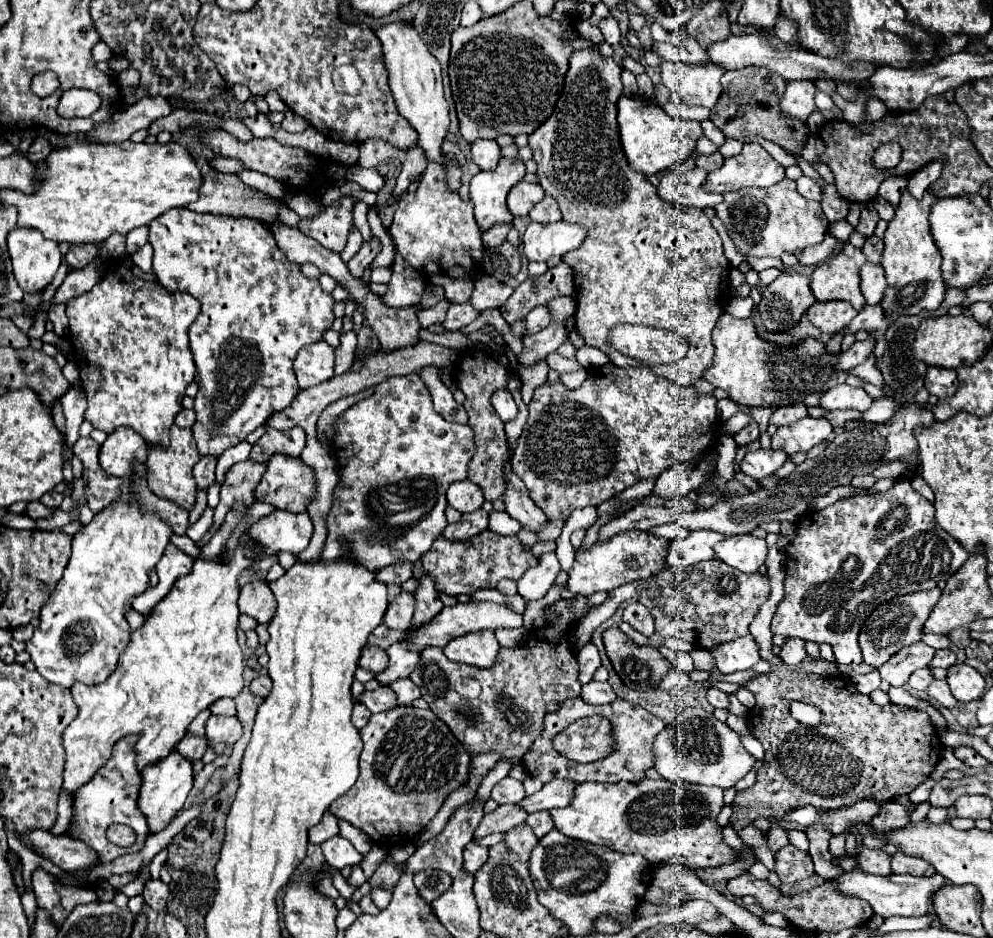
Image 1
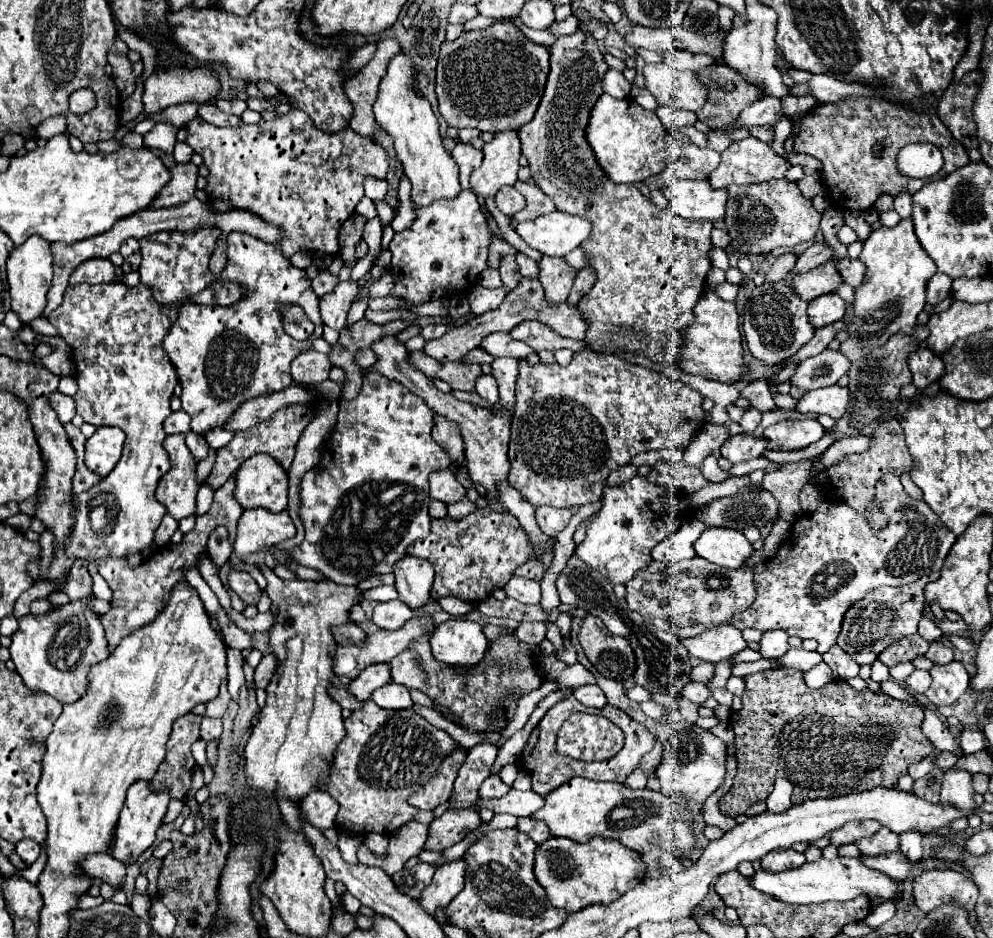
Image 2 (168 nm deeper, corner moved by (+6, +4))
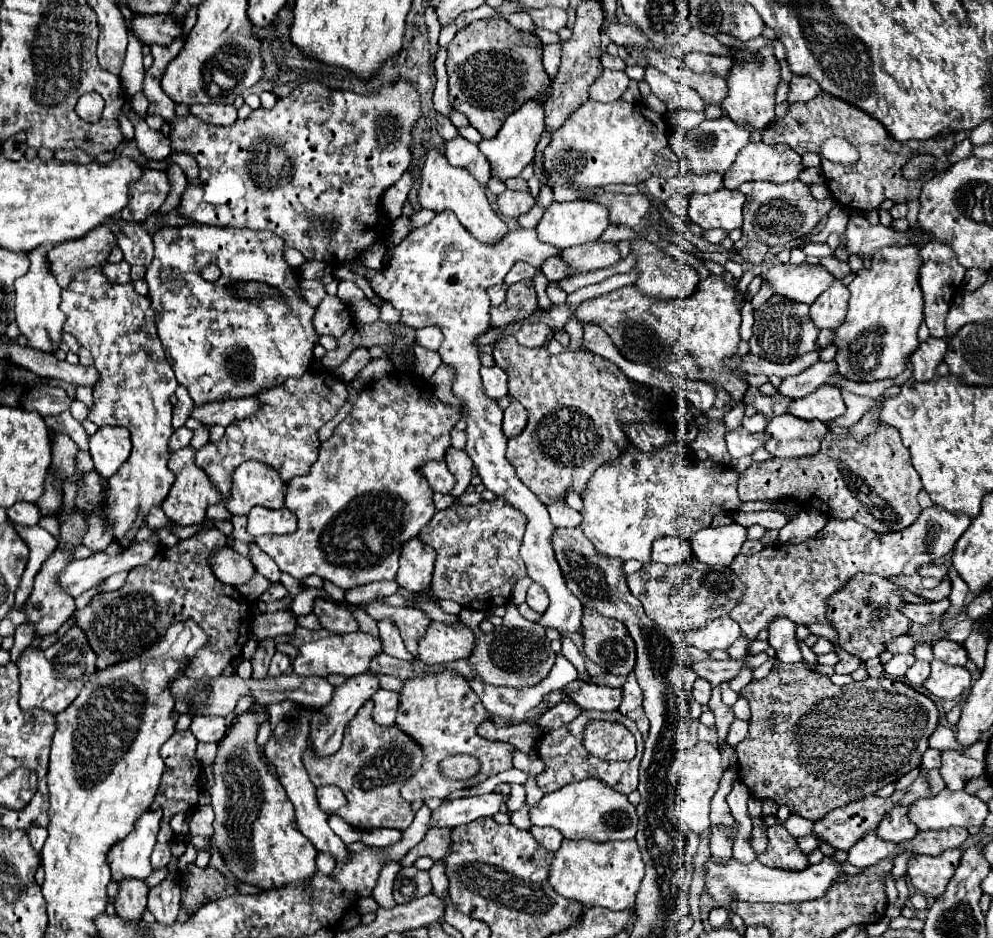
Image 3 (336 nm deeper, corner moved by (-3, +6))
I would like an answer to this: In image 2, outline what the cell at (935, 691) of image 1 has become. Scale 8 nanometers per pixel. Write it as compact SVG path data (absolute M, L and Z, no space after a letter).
M914 671L908 679L906 679L906 685L908 685L908 689L912 689L912 691L916 691L916 693L924 693L930 685L932 685L932 677L930 677L930 673L928 671Z

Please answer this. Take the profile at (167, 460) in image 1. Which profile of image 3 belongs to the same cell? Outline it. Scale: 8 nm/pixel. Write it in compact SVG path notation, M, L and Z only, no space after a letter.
M193 447L179 449L169 459L169 469L175 475L175 483L173 483L173 487L169 491L169 497L161 503L161 509L165 511L167 519L171 523L177 523L177 525L201 525L205 521L207 507L217 505L221 501L221 493L215 487L215 483L211 483L211 479L205 475L205 471L195 465L193 451L195 451Z

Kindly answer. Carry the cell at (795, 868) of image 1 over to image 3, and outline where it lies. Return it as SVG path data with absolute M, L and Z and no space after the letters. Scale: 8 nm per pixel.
M781 823L767 829L767 839L769 839L767 851L757 855L759 863L787 871L801 871L809 867L807 855L799 851L795 837L791 837Z

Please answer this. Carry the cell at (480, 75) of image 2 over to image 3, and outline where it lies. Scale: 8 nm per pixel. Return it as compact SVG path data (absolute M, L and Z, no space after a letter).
M501 17L473 21L457 31L447 47L445 65L449 75L451 107L461 111L483 139L495 137L507 115L519 109L529 97L537 97L537 93L551 83L547 81L547 73L541 65L539 39L529 31L515 29Z

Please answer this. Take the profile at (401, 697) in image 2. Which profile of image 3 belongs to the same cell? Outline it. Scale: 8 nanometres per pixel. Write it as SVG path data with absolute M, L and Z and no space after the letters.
M379 689L371 699L375 703L371 719L377 725L393 725L393 717L397 713L397 693L387 691L387 689Z

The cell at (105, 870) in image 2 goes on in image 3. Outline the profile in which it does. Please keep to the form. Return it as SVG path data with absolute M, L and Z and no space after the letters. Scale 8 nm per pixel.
M121 881L119 893L115 897L115 911L123 921L141 921L141 915L147 905L149 887L145 881Z

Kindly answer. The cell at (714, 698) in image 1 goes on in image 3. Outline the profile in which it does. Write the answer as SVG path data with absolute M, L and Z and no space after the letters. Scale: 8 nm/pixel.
M697 679L691 687L691 693L693 693L693 699L699 703L699 705L705 705L709 703L711 699L711 683L705 681L705 679Z

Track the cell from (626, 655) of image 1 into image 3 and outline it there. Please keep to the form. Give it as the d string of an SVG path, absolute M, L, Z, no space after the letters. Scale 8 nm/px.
M583 609L585 655L613 675L627 675L635 665L635 643L621 621Z

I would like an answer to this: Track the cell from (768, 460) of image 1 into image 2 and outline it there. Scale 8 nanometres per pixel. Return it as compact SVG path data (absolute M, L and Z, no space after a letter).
M740 433L740 435L732 435L722 447L722 457L726 457L730 463L746 463L752 459L758 459L764 455L764 451L768 449L768 443L764 441L764 437L754 437L750 433Z

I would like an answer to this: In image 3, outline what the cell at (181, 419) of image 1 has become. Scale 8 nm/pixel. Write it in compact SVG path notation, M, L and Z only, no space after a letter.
M179 427L179 429L171 435L171 439L169 439L169 451L173 453L173 451L177 451L177 449L187 447L189 441L191 441L191 435L193 435L191 429L187 429L187 427Z

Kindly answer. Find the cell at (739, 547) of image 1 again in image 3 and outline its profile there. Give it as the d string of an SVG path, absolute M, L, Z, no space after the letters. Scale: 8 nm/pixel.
M731 523L731 525L723 525L723 527L705 527L695 531L687 541L691 543L691 555L707 565L729 565L729 561L733 561L733 557L739 553L741 545L745 543L745 527Z

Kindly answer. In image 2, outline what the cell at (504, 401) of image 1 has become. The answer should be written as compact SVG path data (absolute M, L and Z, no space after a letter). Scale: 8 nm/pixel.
M480 375L480 379L476 381L476 393L488 403L488 405L496 405L500 401L500 393L498 393L498 383L492 375Z

